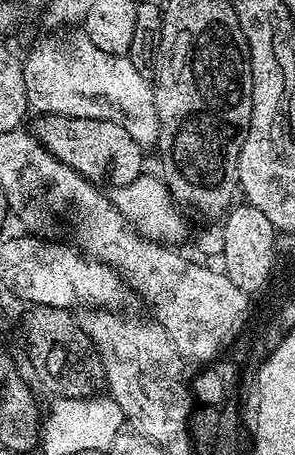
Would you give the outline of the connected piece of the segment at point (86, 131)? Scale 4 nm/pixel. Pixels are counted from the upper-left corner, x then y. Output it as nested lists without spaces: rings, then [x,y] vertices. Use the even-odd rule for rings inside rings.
[[[43,115],[39,116],[34,128],[36,140],[42,144],[51,155],[58,157],[58,161],[62,161],[66,165],[70,165],[70,169],[74,169],[80,175],[85,175],[93,181],[100,181],[100,178],[108,171],[108,179],[112,182],[113,188],[122,185],[130,185],[139,175],[145,174],[144,155],[145,148],[138,145],[138,141],[134,141],[134,137],[130,137],[130,133],[126,133],[126,129],[119,121],[112,117],[102,119],[87,119],[86,117],[70,117],[69,115]]]

